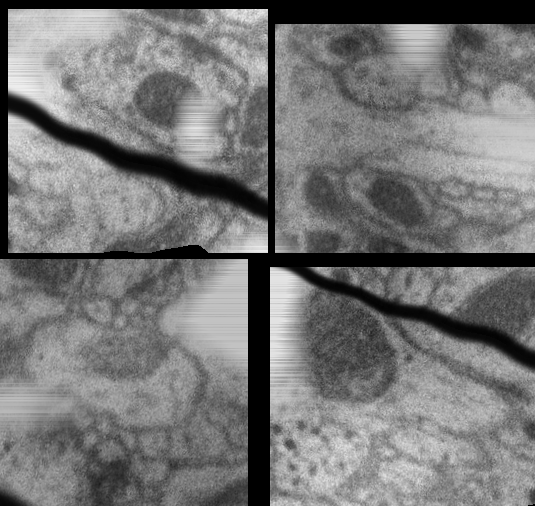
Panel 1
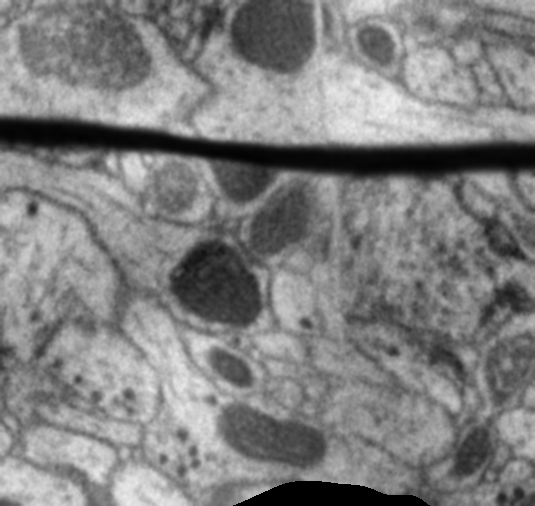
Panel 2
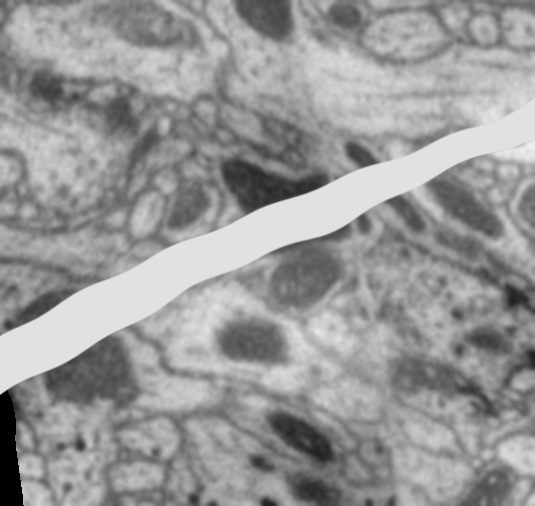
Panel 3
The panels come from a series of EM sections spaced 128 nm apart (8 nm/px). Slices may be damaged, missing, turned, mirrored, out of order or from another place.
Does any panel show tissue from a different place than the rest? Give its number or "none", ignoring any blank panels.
none

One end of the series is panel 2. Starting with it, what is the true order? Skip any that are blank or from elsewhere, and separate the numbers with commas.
2, 3, 1

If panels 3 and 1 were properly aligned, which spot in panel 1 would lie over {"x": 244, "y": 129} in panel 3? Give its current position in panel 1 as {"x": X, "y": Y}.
{"x": 181, "y": 434}

